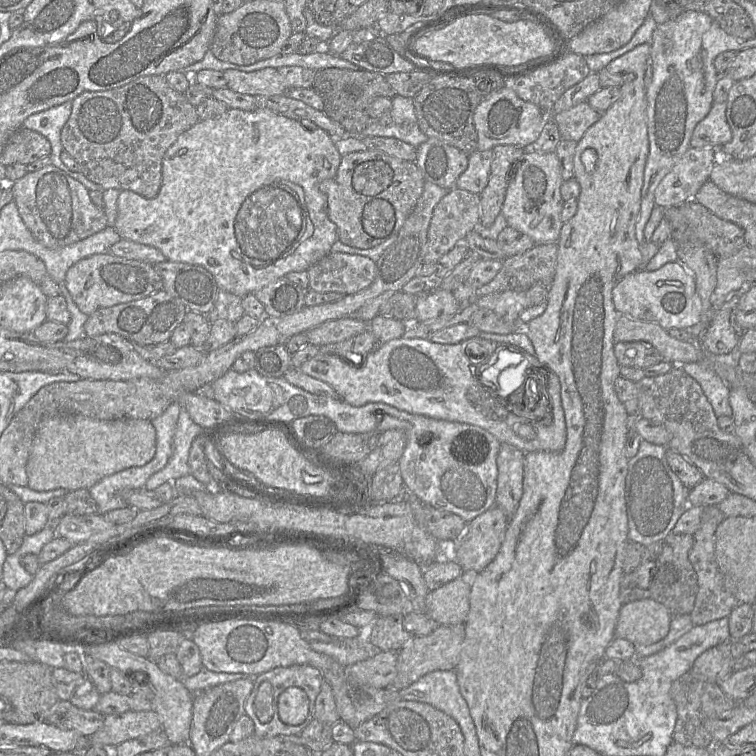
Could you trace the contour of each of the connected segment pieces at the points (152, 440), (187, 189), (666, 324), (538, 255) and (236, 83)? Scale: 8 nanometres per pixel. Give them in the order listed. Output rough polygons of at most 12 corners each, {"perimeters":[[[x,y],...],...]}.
{"perimeters":[[[55,414],[26,465],[37,492],[90,489],[156,453],[151,421]],[[266,108],[199,120],[114,228],[244,297],[338,240],[342,155]],[[679,261],[639,269],[613,288],[618,315],[665,330],[701,316]],[[557,243],[505,258],[476,298],[504,291],[549,290]],[[275,68],[223,72],[227,87],[251,96],[285,95]]]}

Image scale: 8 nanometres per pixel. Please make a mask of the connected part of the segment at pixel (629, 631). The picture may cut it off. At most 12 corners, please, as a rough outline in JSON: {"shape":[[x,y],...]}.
{"shape":[[655,600],[629,602],[614,638],[648,646],[667,636],[668,609]]}

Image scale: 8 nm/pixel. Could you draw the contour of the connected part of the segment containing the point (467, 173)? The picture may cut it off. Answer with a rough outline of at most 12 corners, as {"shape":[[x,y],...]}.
{"shape":[[492,150],[474,151],[455,187],[480,195],[487,185]]}

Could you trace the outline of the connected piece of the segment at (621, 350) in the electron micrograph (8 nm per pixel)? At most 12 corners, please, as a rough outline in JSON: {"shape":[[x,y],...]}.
{"shape":[[647,342],[614,343],[620,366],[646,369],[663,360]]}

